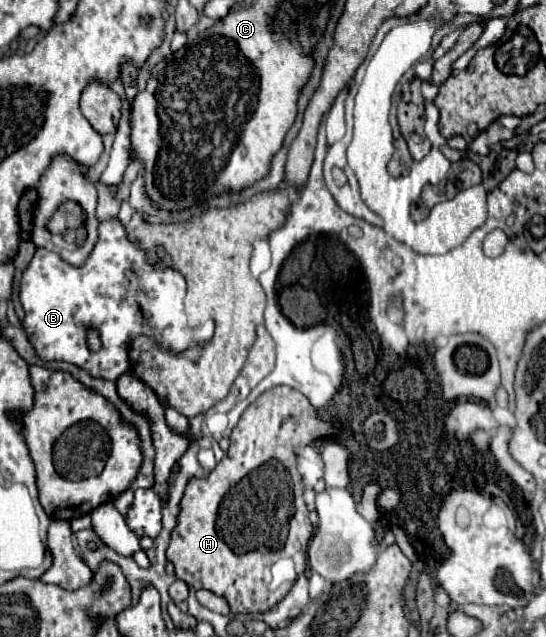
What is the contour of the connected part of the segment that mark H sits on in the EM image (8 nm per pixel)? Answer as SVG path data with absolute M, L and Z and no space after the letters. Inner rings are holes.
M274 387L248 405L230 435L230 449L226 451L228 455L212 469L208 477L192 477L184 489L176 527L166 549L166 555L174 563L176 577L180 581L184 581L188 587L208 589L216 595L222 595L228 601L232 613L268 611L290 591L294 583L274 585L270 581L270 571L272 565L280 559L292 561L296 575L304 573L306 569L306 547L314 533L314 527L310 523L308 507L302 497L304 483L296 471L294 449L298 435L302 435L302 443L312 443L316 439L316 429L324 429L324 435L336 435L336 425L318 419L310 401L292 387ZM262 487L268 491L264 499L260 499Z

